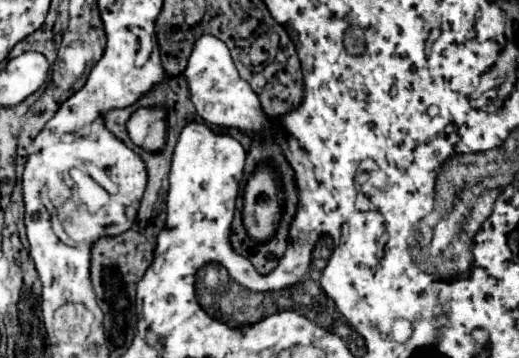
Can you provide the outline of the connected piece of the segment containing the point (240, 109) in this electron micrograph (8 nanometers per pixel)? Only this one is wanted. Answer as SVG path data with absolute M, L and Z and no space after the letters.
M204 35L198 39L186 67L186 79L192 91L192 103L198 115L210 125L238 127L246 133L262 133L258 97L254 97L250 85L246 85L246 81L242 81L239 77L224 41L220 41L214 35Z

